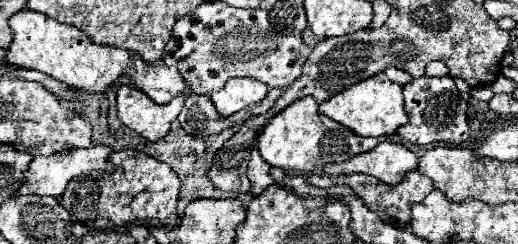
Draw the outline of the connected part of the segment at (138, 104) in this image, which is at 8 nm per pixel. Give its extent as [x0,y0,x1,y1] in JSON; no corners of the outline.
[117,85,185,141]

